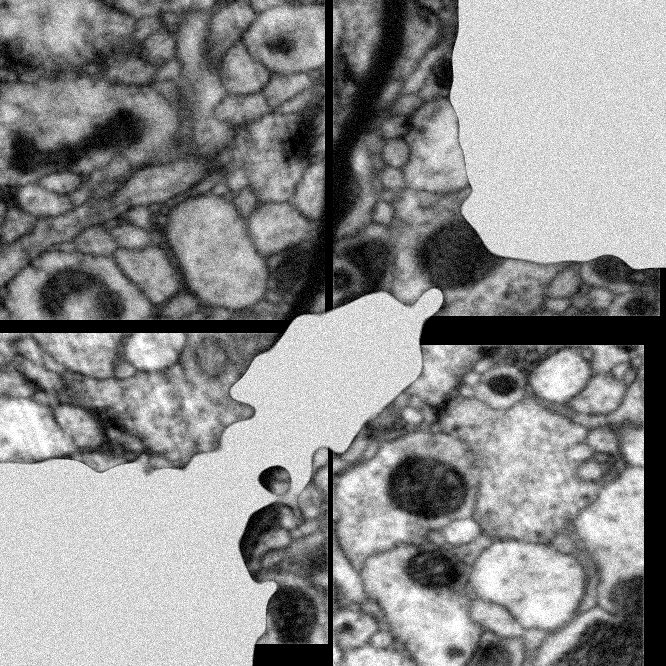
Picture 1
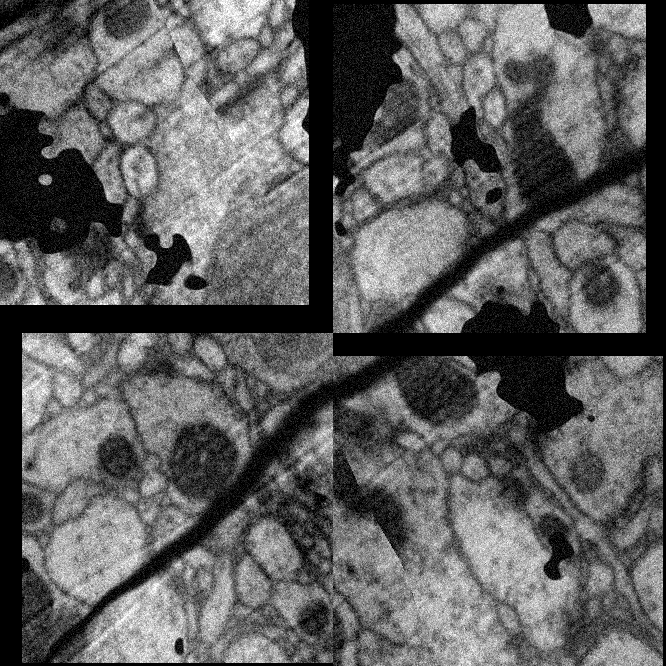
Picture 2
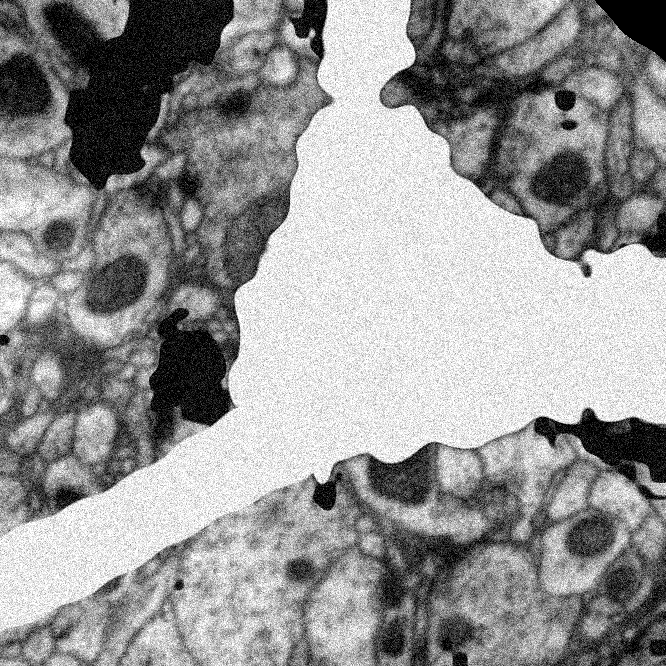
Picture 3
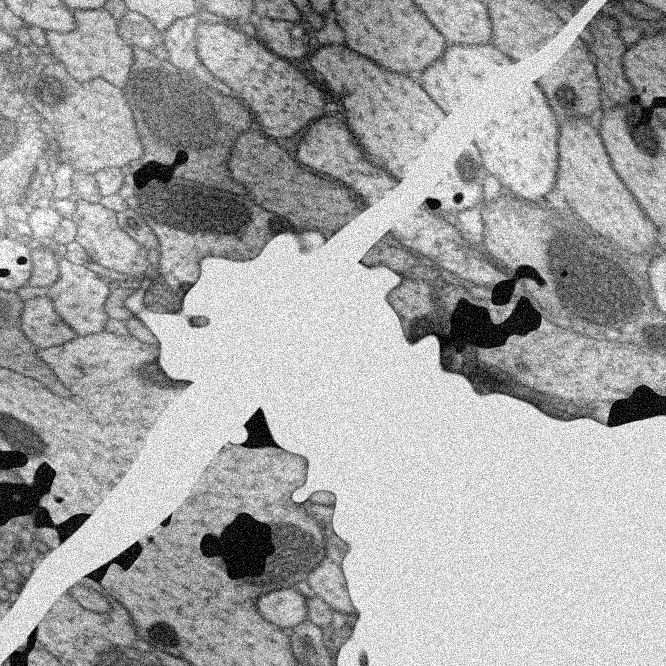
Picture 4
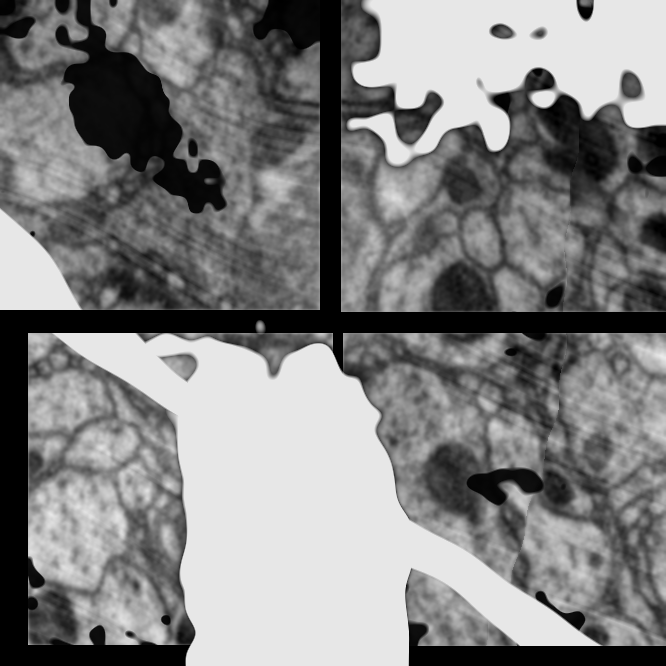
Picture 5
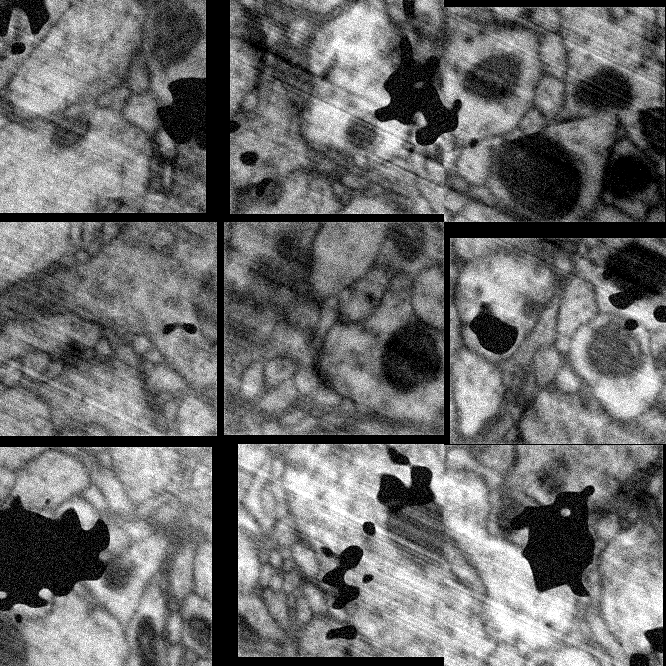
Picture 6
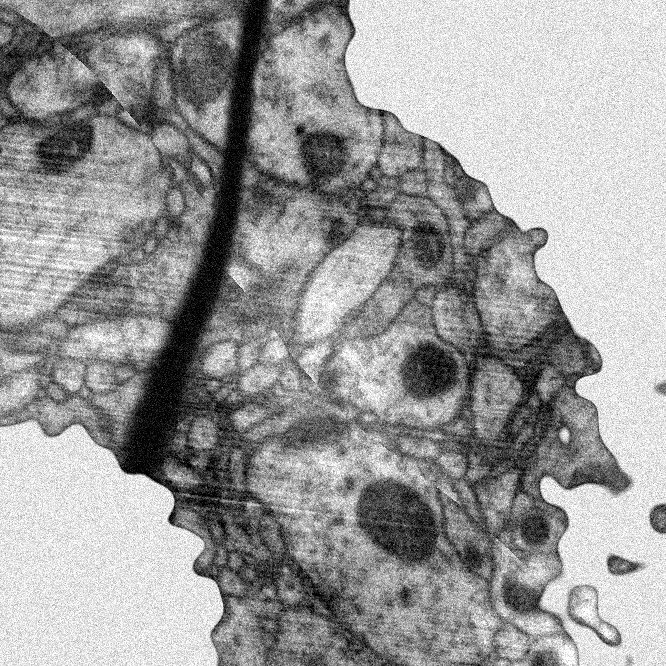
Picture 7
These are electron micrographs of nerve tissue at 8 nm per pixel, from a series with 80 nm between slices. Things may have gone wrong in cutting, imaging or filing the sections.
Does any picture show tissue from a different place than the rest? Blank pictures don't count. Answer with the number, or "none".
4

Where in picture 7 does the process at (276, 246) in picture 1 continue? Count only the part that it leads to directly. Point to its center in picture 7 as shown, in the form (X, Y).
(455, 321)

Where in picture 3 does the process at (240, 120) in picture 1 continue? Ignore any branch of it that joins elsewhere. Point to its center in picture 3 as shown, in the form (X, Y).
(570, 496)

